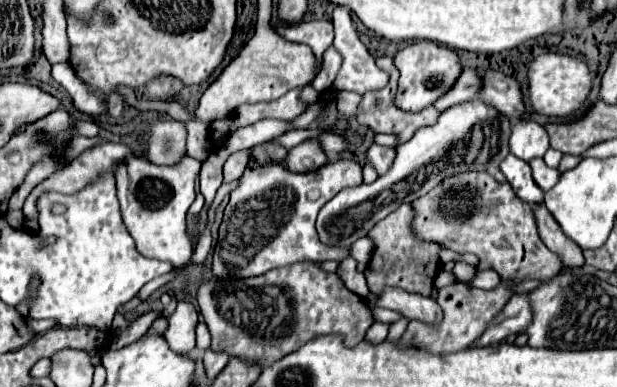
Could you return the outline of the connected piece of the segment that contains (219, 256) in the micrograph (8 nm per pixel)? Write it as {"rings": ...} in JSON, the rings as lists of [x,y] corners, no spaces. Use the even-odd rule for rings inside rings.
{"rings":[[[265,142],[251,152],[251,160],[247,164],[245,174],[241,176],[241,184],[231,192],[231,200],[225,208],[225,216],[219,228],[219,240],[213,250],[213,276],[225,278],[249,278],[265,274],[267,270],[291,266],[297,262],[323,262],[323,260],[341,260],[349,256],[349,248],[341,250],[339,246],[321,246],[315,230],[315,218],[321,206],[325,206],[341,188],[359,186],[363,182],[361,166],[353,160],[337,160],[321,166],[317,172],[309,174],[289,174],[281,162],[285,160],[287,150],[275,142]]]}

